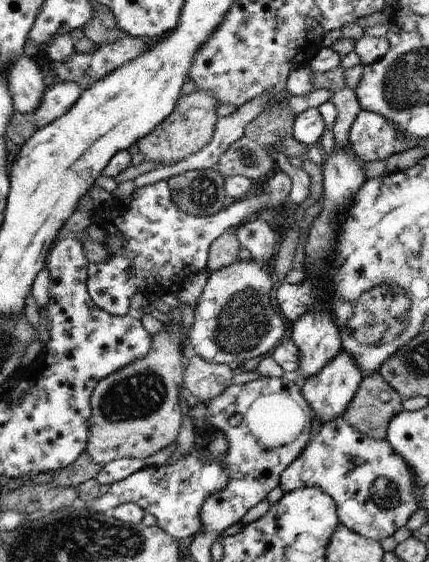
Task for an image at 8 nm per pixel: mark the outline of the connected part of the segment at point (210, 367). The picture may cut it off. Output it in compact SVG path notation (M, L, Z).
M192 355L186 369L185 389L197 397L199 402L207 402L231 385L233 371L227 364L205 361Z

